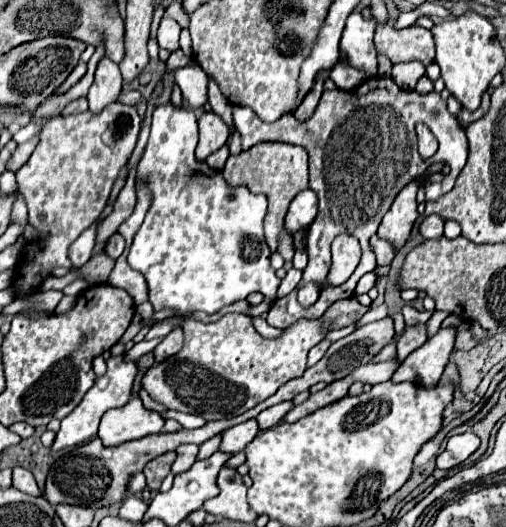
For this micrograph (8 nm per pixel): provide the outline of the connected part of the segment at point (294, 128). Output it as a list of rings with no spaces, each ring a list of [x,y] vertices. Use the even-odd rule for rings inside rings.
[[[371,77],[349,93],[337,89],[325,91],[313,117],[305,123],[299,123],[293,115],[287,115],[287,119],[279,119],[267,125],[249,107],[233,107],[233,117],[235,127],[243,139],[243,151],[263,141],[279,141],[301,145],[309,153],[309,181],[311,189],[319,197],[319,213],[315,221],[307,227],[305,251],[309,255],[309,263],[303,271],[301,285],[311,281],[321,285],[325,283],[331,267],[329,247],[333,237],[337,237],[339,233],[357,237],[363,249],[361,263],[357,265],[351,279],[339,287],[325,287],[315,305],[301,307],[297,303],[295,291],[283,299],[277,299],[267,313],[267,323],[277,329],[285,329],[301,317],[319,317],[335,301],[353,297],[357,281],[377,267],[375,253],[369,247],[369,239],[377,233],[377,227],[387,209],[391,207],[395,195],[405,185],[419,179],[433,165],[433,161],[443,161],[451,165],[451,173],[447,175],[447,179],[443,179],[441,183],[425,185],[427,199],[439,199],[439,195],[451,191],[459,171],[465,167],[467,161],[465,131],[459,129],[457,119],[447,111],[447,103],[439,97],[439,93],[431,91],[429,95],[419,95],[415,91],[403,91],[395,85],[391,77]],[[417,121],[425,123],[439,141],[439,149],[429,161],[423,161],[417,153]]]

